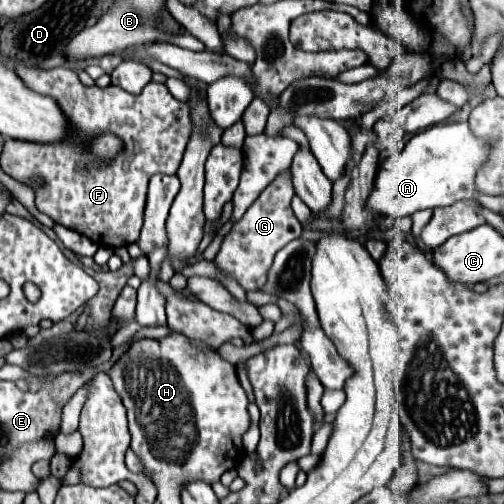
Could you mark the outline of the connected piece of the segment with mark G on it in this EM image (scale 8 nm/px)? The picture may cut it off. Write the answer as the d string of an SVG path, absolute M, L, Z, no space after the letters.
M281 172L259 194L259 198L249 206L243 218L237 220L231 232L225 236L221 250L215 258L215 264L223 272L237 278L243 290L261 290L261 284L265 284L265 272L269 270L269 264L273 264L273 256L277 254L277 250L281 250L291 240L301 236L301 222L293 216L293 210L291 210L293 194L295 192L291 184L291 174Z

